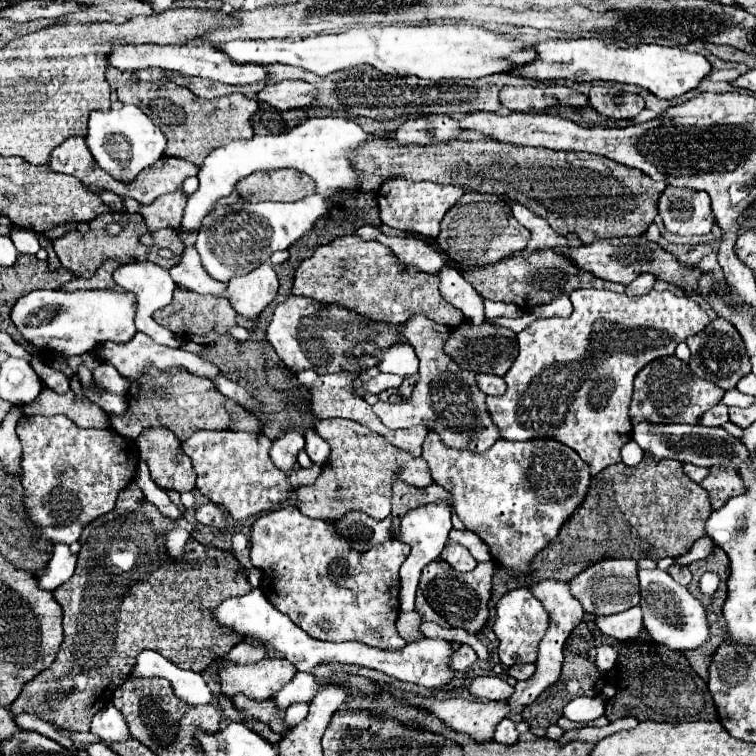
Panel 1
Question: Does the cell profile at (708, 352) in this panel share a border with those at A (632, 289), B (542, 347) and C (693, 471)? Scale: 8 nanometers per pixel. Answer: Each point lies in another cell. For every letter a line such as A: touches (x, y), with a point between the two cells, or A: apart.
A: apart
B: touches (697, 332)
C: apart

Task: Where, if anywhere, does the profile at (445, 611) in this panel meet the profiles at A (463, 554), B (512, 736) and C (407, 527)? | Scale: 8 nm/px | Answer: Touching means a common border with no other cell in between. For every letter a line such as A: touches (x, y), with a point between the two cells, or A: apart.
A: touches (454, 568)
B: apart
C: touches (422, 569)

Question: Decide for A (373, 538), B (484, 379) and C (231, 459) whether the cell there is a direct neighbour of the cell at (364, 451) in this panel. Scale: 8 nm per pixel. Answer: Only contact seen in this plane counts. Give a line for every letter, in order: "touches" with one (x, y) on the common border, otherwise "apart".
A: touches (358, 510)
B: apart
C: touches (309, 484)

